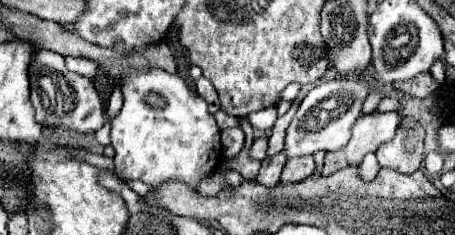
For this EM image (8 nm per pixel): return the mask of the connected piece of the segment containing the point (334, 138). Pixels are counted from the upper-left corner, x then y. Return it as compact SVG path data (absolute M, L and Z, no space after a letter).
M361 74L347 76L347 78L335 78L309 90L309 94L303 98L297 114L293 116L287 128L287 138L285 138L287 156L289 158L309 156L317 150L329 152L329 150L343 148L343 144L351 138L351 126L361 116L361 108L363 108L367 94L369 94L369 84L363 80Z

